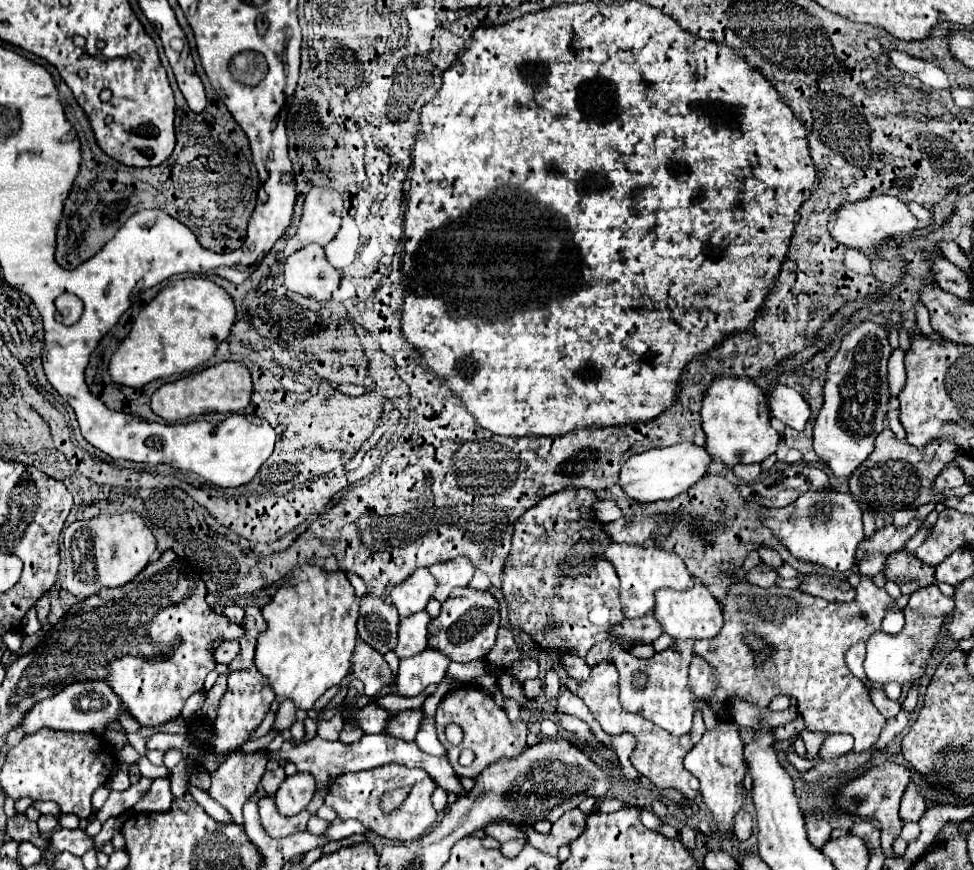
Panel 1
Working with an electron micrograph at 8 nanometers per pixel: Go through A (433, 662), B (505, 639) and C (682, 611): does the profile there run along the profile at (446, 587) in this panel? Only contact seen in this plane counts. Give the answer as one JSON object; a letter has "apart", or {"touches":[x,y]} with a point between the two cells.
{"A":"apart","B":"apart","C":"apart"}

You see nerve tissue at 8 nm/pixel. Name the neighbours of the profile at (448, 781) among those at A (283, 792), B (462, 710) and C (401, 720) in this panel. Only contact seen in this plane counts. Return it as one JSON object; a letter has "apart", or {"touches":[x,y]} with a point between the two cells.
{"A":{"touches":[311,775]},"B":{"touches":[451,766]},"C":{"touches":[397,738]}}

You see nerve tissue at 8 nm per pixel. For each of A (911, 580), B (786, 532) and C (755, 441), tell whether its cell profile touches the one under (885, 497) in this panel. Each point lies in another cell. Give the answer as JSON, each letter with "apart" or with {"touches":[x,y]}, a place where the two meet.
{"A":"apart","B":{"touches":[855,499]},"C":"apart"}

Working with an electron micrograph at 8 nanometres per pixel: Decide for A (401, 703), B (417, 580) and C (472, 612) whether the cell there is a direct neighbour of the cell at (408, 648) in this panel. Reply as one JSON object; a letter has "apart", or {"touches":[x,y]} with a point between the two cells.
{"A":"apart","B":{"touches":[412,614]},"C":{"touches":[427,633]}}

